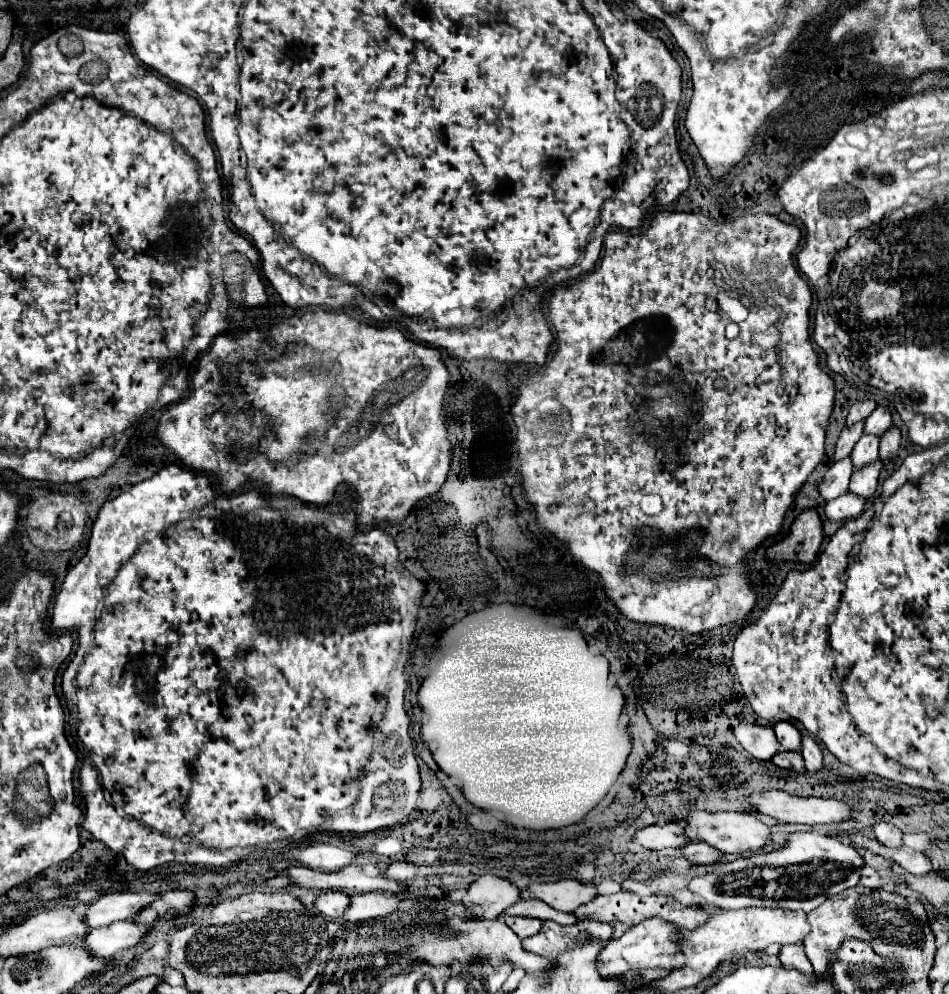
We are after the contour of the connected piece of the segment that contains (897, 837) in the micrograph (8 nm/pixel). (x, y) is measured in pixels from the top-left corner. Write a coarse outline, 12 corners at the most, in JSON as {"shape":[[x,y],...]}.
{"shape":[[878,822],[874,834],[888,848],[904,844],[902,832],[892,824]]}

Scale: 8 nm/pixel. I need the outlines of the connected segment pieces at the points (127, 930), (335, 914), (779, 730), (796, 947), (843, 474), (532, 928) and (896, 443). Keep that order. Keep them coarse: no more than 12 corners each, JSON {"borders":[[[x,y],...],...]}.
{"borders":[[[122,920],[92,928],[78,944],[98,958],[134,948],[146,924]],[[340,890],[324,892],[316,908],[330,916],[342,918],[350,906],[350,896]],[[778,722],[776,738],[784,750],[800,750],[802,734],[794,724]],[[802,944],[782,946],[778,958],[784,967],[814,972]],[[850,458],[830,464],[818,484],[824,502],[846,494]],[[504,916],[520,938],[540,932],[538,918]],[[892,426],[880,438],[880,460],[888,464],[900,448],[900,430]]]}

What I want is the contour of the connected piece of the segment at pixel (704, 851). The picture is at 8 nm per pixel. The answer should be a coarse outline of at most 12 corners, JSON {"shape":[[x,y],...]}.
{"shape":[[690,842],[686,858],[696,864],[714,864],[722,852],[706,842]]}

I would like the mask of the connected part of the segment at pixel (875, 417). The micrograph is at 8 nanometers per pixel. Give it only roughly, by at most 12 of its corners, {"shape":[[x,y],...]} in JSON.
{"shape":[[886,406],[864,422],[864,434],[882,436],[892,426]]}

